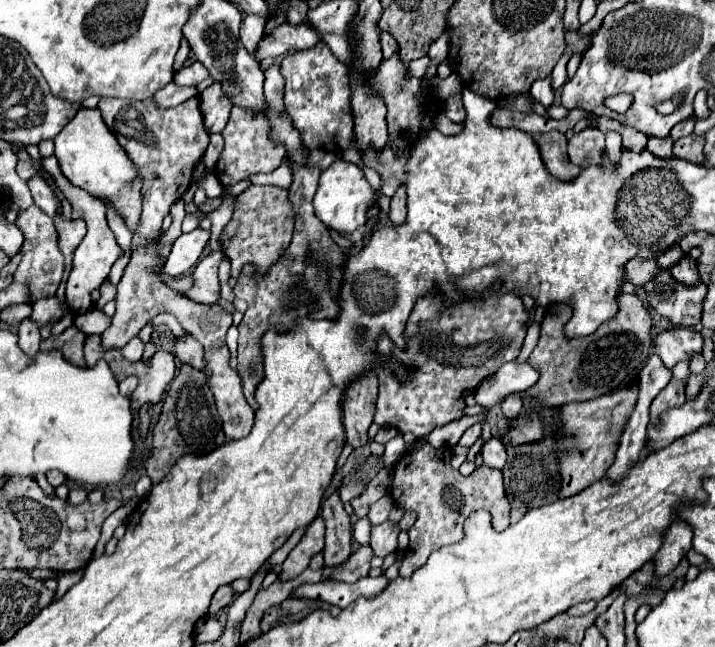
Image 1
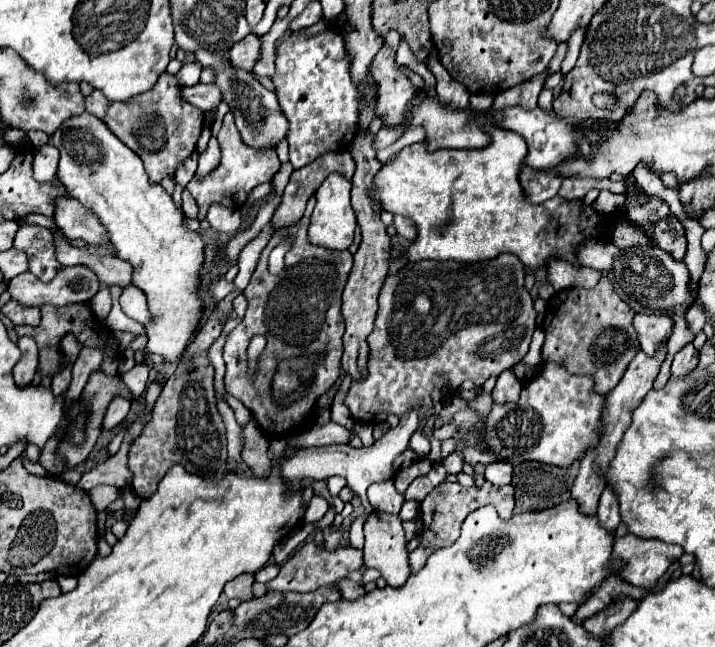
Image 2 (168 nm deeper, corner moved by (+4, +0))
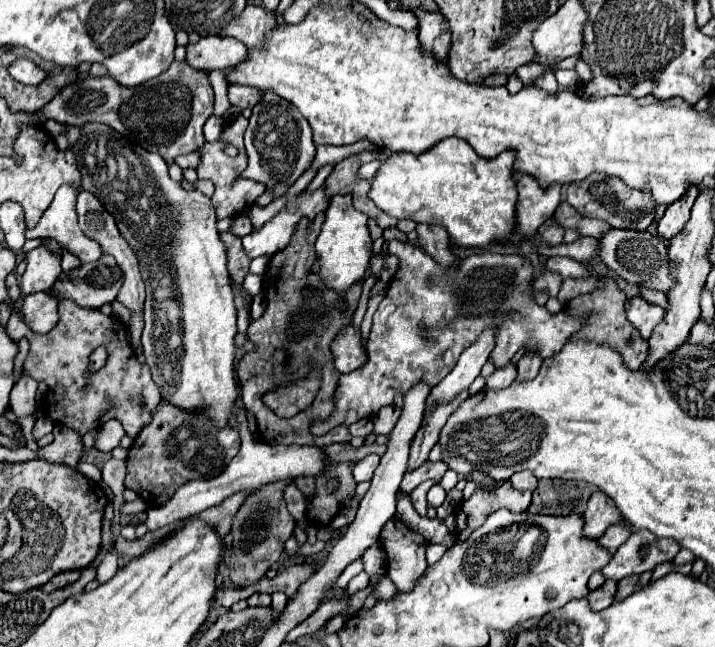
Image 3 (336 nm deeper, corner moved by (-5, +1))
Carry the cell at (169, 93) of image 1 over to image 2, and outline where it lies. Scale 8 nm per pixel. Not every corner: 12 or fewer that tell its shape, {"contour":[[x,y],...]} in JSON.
{"contour":[[214,83],[180,87],[184,101],[212,111],[220,103]]}

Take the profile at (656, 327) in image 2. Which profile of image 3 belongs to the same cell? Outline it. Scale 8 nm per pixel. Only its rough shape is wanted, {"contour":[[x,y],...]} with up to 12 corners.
{"contour":[[641,296],[627,298],[627,320],[649,338],[665,310]]}

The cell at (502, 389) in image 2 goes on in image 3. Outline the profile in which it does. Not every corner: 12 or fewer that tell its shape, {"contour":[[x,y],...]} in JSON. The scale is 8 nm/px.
{"contour":[[539,352],[517,362],[517,380],[533,380],[541,368]]}

